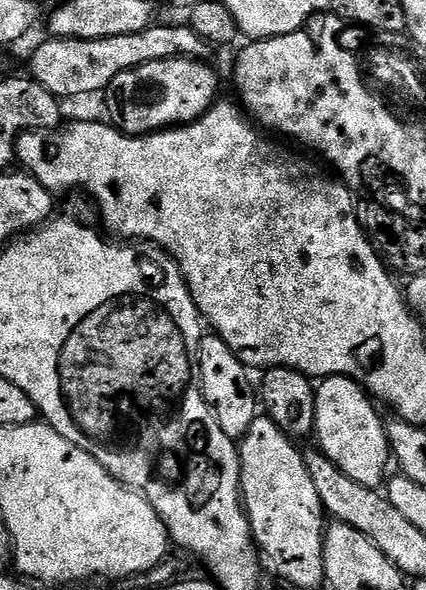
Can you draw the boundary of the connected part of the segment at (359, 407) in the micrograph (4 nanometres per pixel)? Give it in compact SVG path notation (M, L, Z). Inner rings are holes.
M324 377L318 382L315 390L315 431L314 436L319 437L318 448L326 457L349 479L361 483L361 487L379 489L388 480L387 468L392 468L391 444L387 438L387 426L384 418L379 418L376 402L372 400L366 389L348 377Z

